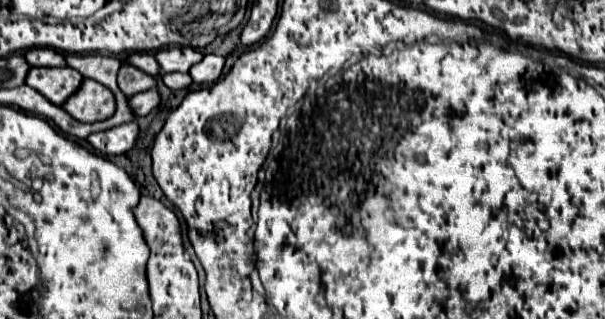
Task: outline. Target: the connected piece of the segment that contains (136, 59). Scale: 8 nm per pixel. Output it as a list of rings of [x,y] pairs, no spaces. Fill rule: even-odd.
[[[132,53],[124,59],[124,63],[134,65],[134,67],[138,67],[140,71],[144,71],[148,75],[158,75],[160,73],[160,67],[158,67],[154,55],[150,55],[150,53]]]

